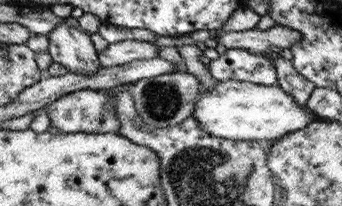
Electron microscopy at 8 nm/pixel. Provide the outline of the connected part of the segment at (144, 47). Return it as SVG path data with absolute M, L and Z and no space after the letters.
M125 40L117 43L109 43L105 50L98 53L101 68L110 68L131 61L153 59L158 57L160 47L146 41Z

